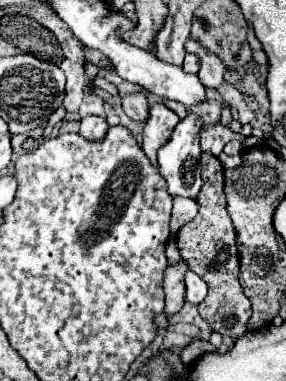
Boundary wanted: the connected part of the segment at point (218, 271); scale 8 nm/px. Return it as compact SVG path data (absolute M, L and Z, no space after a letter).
M203 153L203 187L197 197L199 211L187 221L177 233L177 247L185 263L193 273L197 273L207 285L209 293L199 303L199 315L213 327L213 331L223 337L241 337L247 333L247 321L251 317L251 301L245 297L239 285L239 253L235 243L235 229L231 217L225 209L225 193L223 193L223 167L217 157Z

